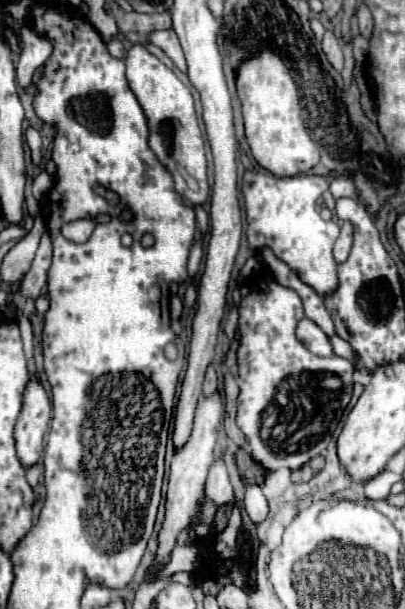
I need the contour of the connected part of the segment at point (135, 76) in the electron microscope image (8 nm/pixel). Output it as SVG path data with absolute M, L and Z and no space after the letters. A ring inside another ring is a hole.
M134 44L126 52L126 78L148 118L150 148L154 150L158 160L172 172L176 190L182 192L182 196L194 206L204 204L210 194L206 178L206 154L190 90L142 44Z

